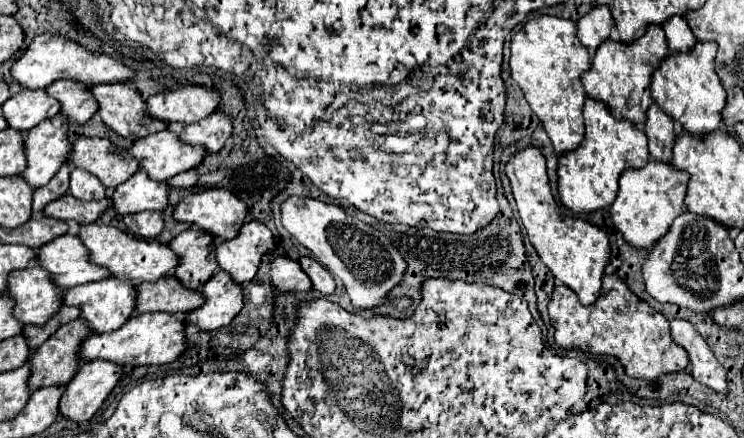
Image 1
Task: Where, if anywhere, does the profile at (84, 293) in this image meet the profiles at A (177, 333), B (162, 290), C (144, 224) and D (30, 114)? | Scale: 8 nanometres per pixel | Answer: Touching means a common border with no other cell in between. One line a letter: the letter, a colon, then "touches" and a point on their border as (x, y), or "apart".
A: touches (114, 330)
B: touches (134, 298)
C: apart
D: apart

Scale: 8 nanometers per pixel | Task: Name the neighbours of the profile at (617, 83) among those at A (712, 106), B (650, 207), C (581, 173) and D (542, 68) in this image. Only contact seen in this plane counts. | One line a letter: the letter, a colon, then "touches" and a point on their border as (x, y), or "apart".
A: touches (651, 75)
B: apart
C: touches (611, 109)
D: touches (582, 74)

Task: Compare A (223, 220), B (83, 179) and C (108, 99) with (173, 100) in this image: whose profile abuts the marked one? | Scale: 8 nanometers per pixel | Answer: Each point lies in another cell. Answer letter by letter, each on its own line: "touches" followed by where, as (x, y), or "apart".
A: apart
B: apart
C: touches (152, 118)

